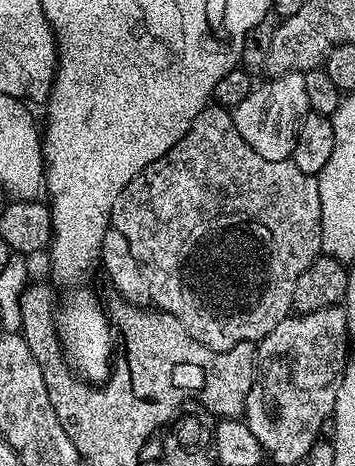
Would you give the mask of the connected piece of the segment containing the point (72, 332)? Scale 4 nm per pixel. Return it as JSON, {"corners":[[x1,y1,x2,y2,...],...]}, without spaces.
{"corners":[[76,289,63,304,61,301,57,309,56,331,58,339,62,342,66,362,78,373,79,377,95,386,105,384,112,371,116,336,112,331,110,317,104,304,101,304,88,289]]}

